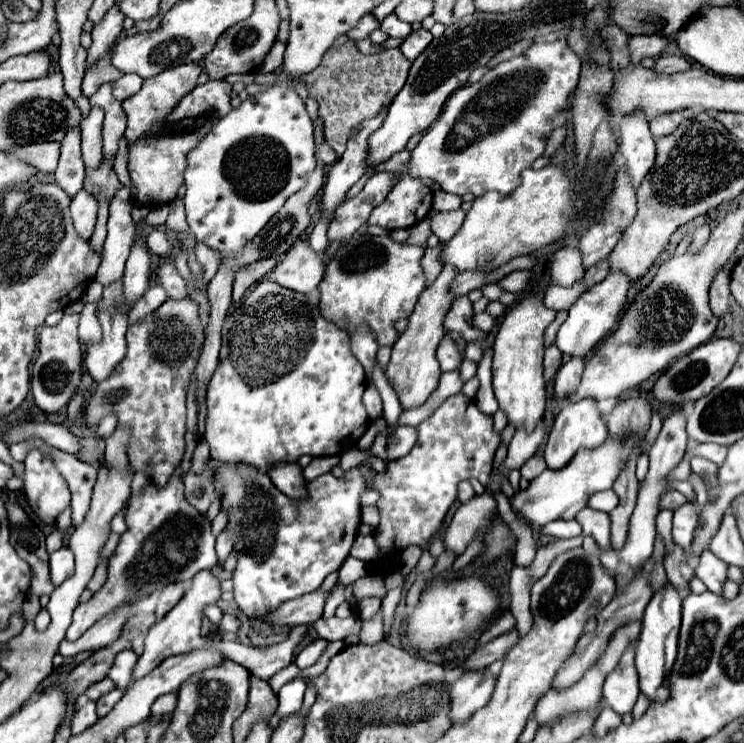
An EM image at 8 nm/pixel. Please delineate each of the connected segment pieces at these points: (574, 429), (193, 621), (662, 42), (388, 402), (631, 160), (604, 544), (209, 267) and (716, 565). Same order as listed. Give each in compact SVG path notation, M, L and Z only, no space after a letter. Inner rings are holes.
M582 399L576 403L564 405L554 419L554 425L548 433L548 441L544 447L544 459L546 459L548 469L560 469L560 467L568 465L568 461L572 461L572 457L580 449L596 449L604 443L606 437L608 437L608 431L606 431L606 425L602 423L602 419L596 411L596 401Z
M216 563L212 569L204 569L200 573L196 573L196 577L190 581L184 597L178 601L178 605L160 621L156 621L146 637L146 649L142 653L142 657L138 659L136 667L134 667L134 679L144 677L146 673L150 673L156 665L160 665L160 661L164 661L166 657L178 655L178 653L186 653L192 651L200 645L204 645L204 637L200 635L200 621L204 615L204 607L212 605L220 599L222 589L220 589L220 579L214 575L216 567L224 567L222 563Z
M638 35L628 39L628 51L630 51L630 61L638 65L646 57L658 57L662 49L666 47L666 39L658 35Z
M376 365L376 371L374 371L374 385L378 387L382 403L384 403L384 419L388 423L386 435L392 437L396 427L398 427L398 417L402 413L402 407L400 407L400 401L398 401L396 393L392 391L392 385L386 381L386 375L382 373L382 369L378 365Z
M636 111L632 115L622 117L620 153L626 157L626 169L632 187L638 189L648 169L654 165L654 157L656 157L656 145L652 141L644 113Z
M582 509L576 515L576 521L582 525L584 535L594 537L594 541L598 543L598 547L602 551L610 551L612 543L610 543L610 515L602 513L602 511L594 511L594 509Z
M198 243L198 245L196 245L196 257L198 257L198 261L202 263L204 279L206 279L206 281L210 281L210 279L214 277L216 269L218 269L218 265L220 265L220 257L218 257L218 253L216 253L216 251L212 251L210 247L206 247L206 245Z
M704 549L704 553L700 555L700 563L696 567L696 577L708 587L708 591L720 595L724 581L728 579L728 563L716 559L714 553Z

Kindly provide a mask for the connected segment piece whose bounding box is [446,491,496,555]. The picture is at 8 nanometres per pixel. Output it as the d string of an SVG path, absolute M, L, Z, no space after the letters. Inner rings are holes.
M488 491L460 505L446 531L446 549L460 555L470 543L470 539L486 525L494 509L496 509L496 501Z

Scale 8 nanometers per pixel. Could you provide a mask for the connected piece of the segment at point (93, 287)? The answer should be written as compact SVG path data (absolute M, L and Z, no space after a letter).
M92 281L92 283L88 285L82 301L84 301L84 303L88 303L88 301L98 301L98 299L102 297L102 289L104 289L104 287L102 287L98 281Z

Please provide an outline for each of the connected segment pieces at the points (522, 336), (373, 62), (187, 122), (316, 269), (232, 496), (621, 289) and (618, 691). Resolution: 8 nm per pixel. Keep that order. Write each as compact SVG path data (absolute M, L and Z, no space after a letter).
M534 289L504 315L494 341L492 357L492 389L500 411L506 413L506 419L510 425L514 425L514 429L524 427L526 433L532 433L532 429L536 429L544 417L546 407L546 383L542 375L542 333L554 321L556 311L546 309L542 305L542 297L542 291Z
M346 41L342 47L328 49L322 63L312 73L302 77L302 81L308 85L310 95L320 105L318 115L326 125L326 143L338 155L344 153L352 129L356 129L364 119L376 117L384 107L390 105L390 101L406 83L410 65L412 63L406 61L398 47L386 49L376 55L364 55L356 49L354 41Z
M208 81L206 85L198 85L192 89L168 115L164 127L156 123L152 131L138 139L136 143L128 145L128 171L130 179L138 189L136 201L150 205L150 203L170 203L178 187L184 183L184 169L186 169L186 155L204 139L210 127L224 115L230 113L230 91L232 85L226 81Z
M296 243L282 263L274 269L274 281L286 289L312 295L324 277L322 259L310 249L308 243Z
M362 461L358 467L346 471L344 477L334 477L332 473L324 473L314 481L308 481L308 499L292 501L284 493L280 493L270 481L266 471L248 467L248 465L222 465L218 469L216 485L220 485L222 499L230 505L230 537L234 543L234 551L238 553L238 565L234 571L234 601L240 611L248 619L264 619L268 613L276 611L284 601L302 597L306 593L316 591L328 573L340 569L344 559L350 553L354 537L360 525L360 497L368 489L368 477L362 469L370 465Z
M610 273L602 283L594 285L586 293L580 295L580 299L570 307L568 319L558 329L556 345L566 355L588 355L616 325L624 305L626 305L626 293L628 293L628 277L624 273Z
M628 647L612 677L604 683L604 701L606 707L616 711L620 717L632 713L632 707L638 699L638 675L634 669L634 647Z

